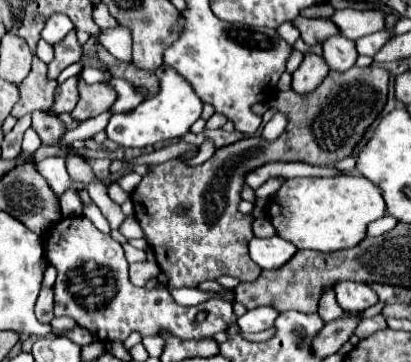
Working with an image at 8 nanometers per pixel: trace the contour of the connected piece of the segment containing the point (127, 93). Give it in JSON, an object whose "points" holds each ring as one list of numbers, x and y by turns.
{"points":[[112,78,112,80,108,82,108,86,116,92,116,100,114,100,112,108,110,108,114,114,116,114,116,112,132,110,136,104,140,104,140,102,144,100,144,96,142,96,142,94,136,94,134,88,132,88,132,84,126,82,126,80,116,80,116,78]]}

